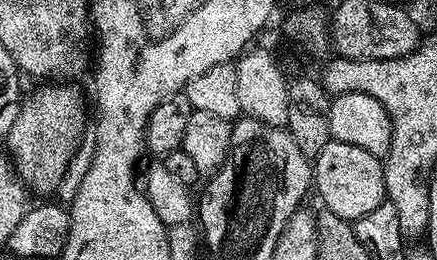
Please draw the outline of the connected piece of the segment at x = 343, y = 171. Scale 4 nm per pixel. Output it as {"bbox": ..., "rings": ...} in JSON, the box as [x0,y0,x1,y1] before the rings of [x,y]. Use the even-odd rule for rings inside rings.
{"bbox":[312,141,387,220],"rings":[[[331,141],[320,149],[312,163],[312,183],[318,187],[325,210],[336,213],[342,219],[355,220],[372,213],[380,204],[387,202],[384,163],[381,158],[360,145],[348,145]]]}

